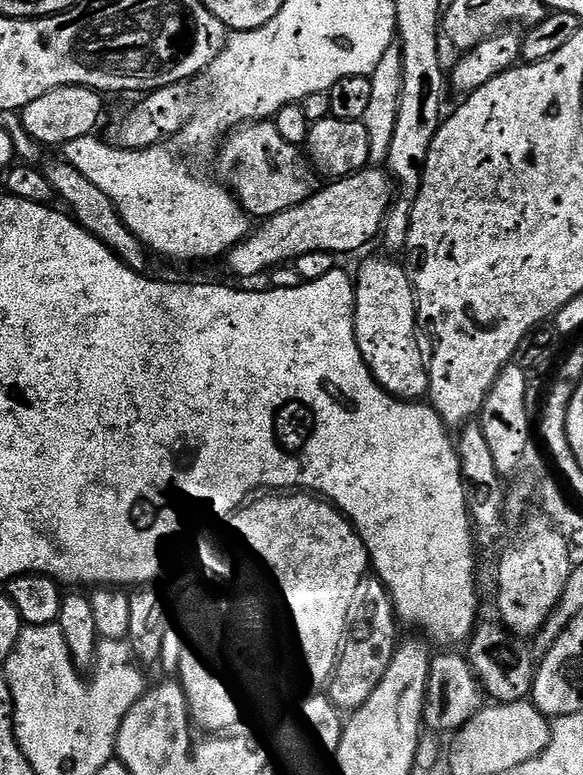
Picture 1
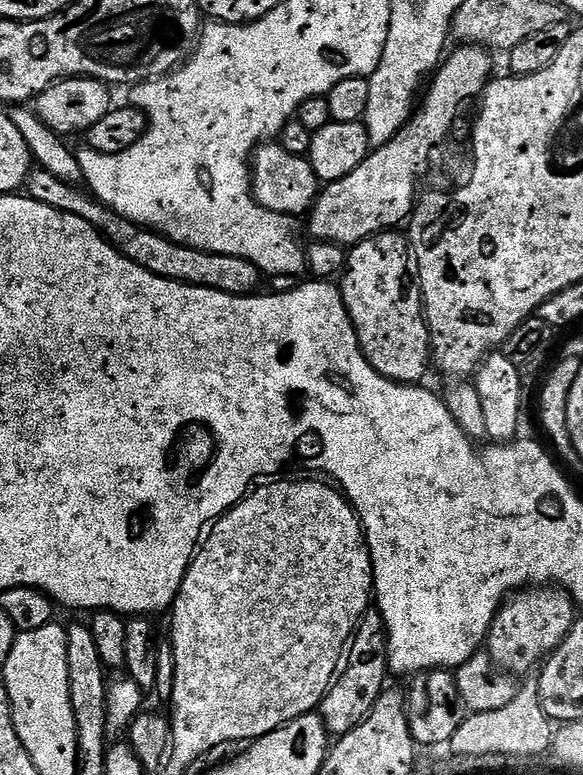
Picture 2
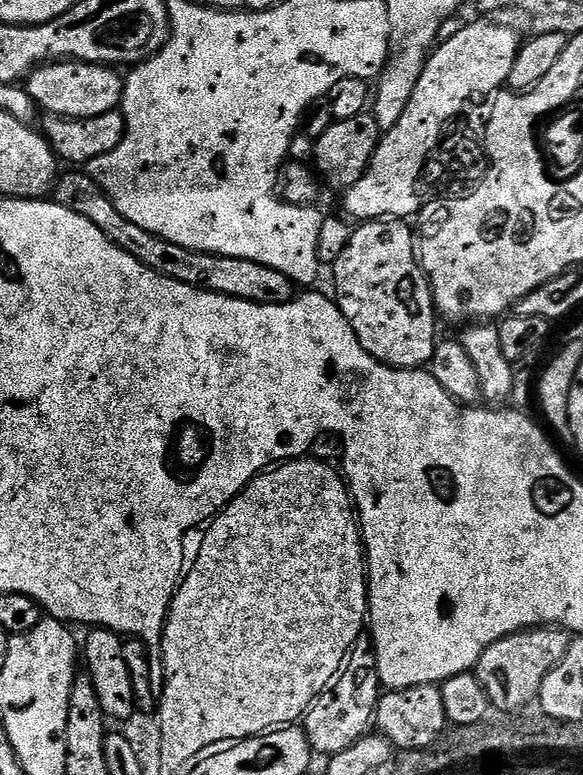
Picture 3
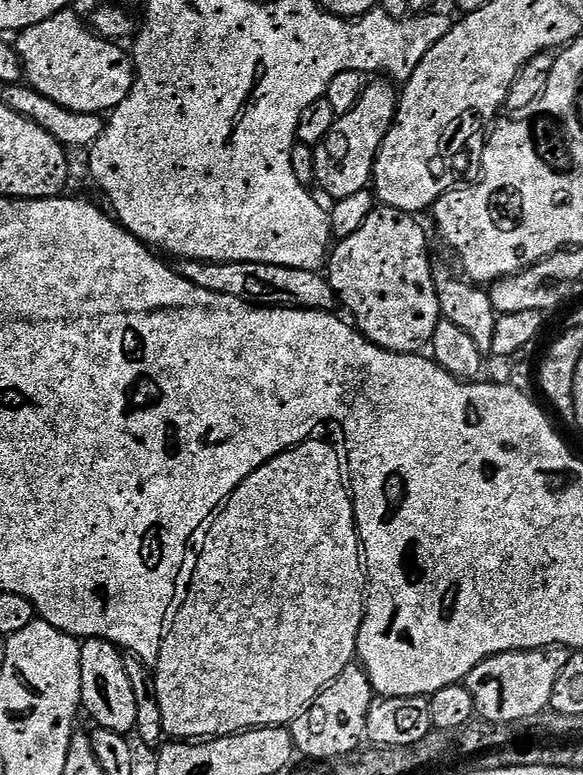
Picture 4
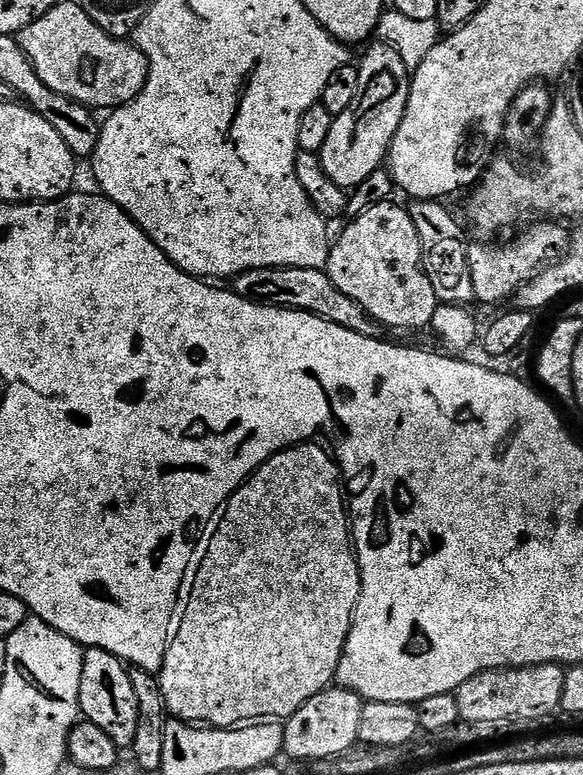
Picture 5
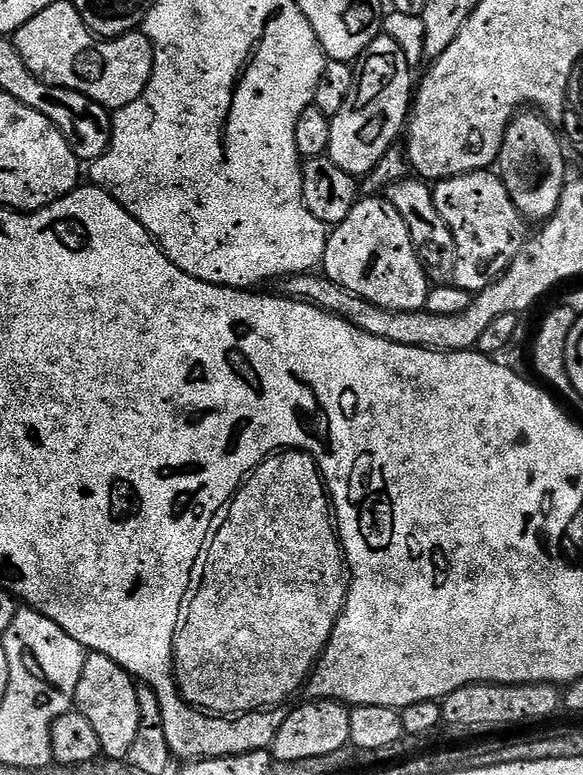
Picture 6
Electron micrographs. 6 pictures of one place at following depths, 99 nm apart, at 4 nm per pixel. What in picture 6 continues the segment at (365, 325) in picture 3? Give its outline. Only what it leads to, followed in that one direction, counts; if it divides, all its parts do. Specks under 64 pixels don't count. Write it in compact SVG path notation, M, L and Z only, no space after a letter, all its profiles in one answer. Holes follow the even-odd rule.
M370 196L357 200L354 210L346 214L341 224L329 231L326 242L326 254L322 265L323 275L328 276L338 286L346 286L354 294L366 298L366 302L374 302L374 306L382 306L395 312L419 312L427 305L430 291L429 273L420 262L420 252L416 243L410 238L410 230L406 222L402 222L402 214L394 210L387 198Z

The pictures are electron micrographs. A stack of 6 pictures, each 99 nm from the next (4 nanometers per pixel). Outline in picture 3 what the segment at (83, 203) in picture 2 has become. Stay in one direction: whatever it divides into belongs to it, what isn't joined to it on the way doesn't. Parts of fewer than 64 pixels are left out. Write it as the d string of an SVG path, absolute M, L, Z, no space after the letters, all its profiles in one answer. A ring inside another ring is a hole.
M68 170L65 176L63 173L54 185L55 192L55 203L66 206L68 212L82 214L82 218L90 221L92 227L97 228L110 244L116 244L122 251L128 252L132 259L137 260L141 266L154 270L157 276L170 278L173 284L194 286L201 292L213 292L230 300L245 300L253 306L283 306L286 302L297 299L297 285L293 284L289 276L270 266L262 266L258 262L250 262L246 258L230 258L209 252L186 250L186 246L174 246L174 242L166 242L162 238L158 238L158 234L150 234L150 230L142 230L142 226L134 226L134 222L126 219L118 210L118 206L114 206L114 202L110 202L110 198L100 189L98 182L94 182L94 178L88 175L87 171Z

